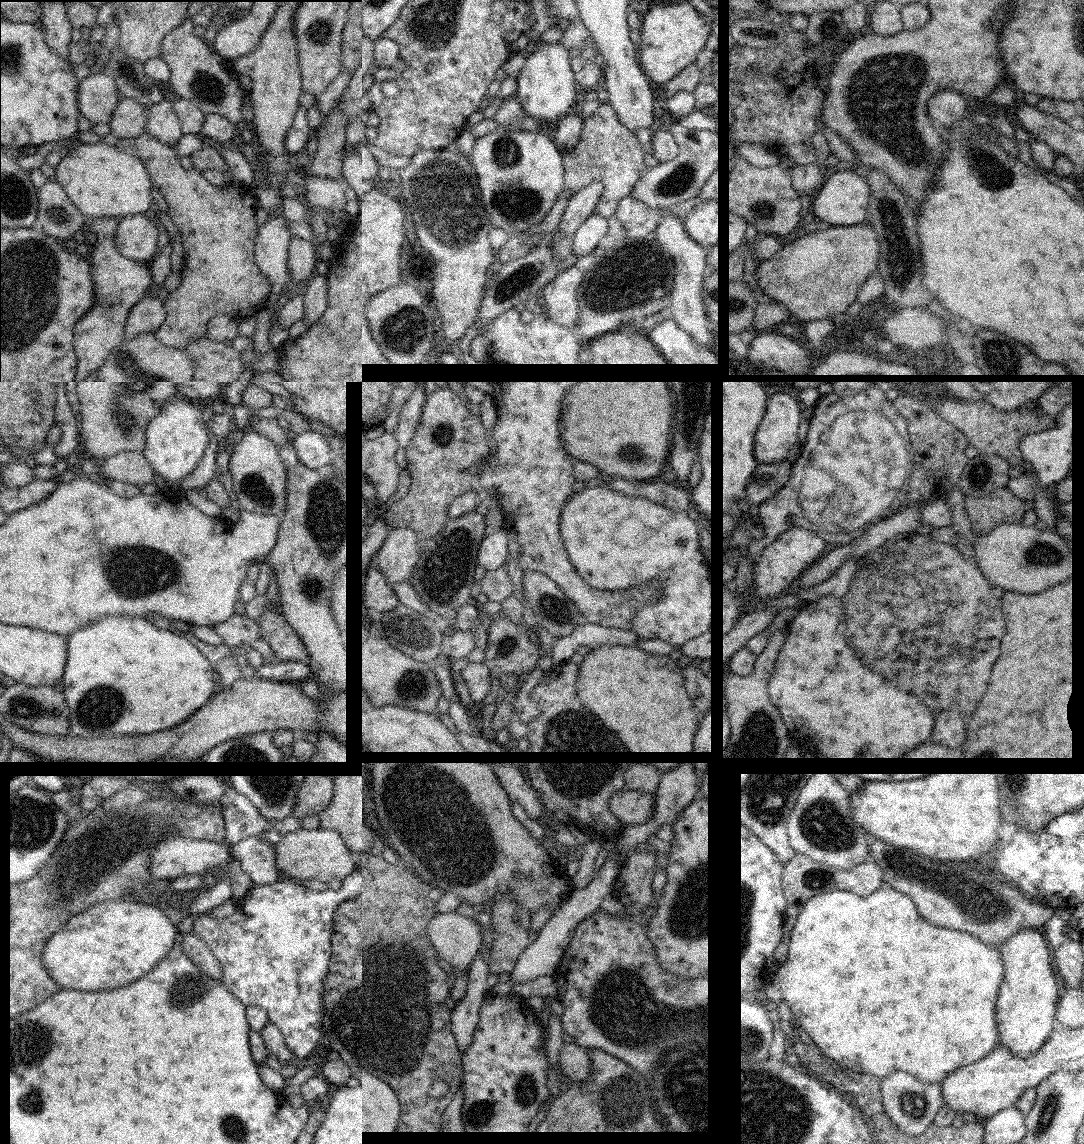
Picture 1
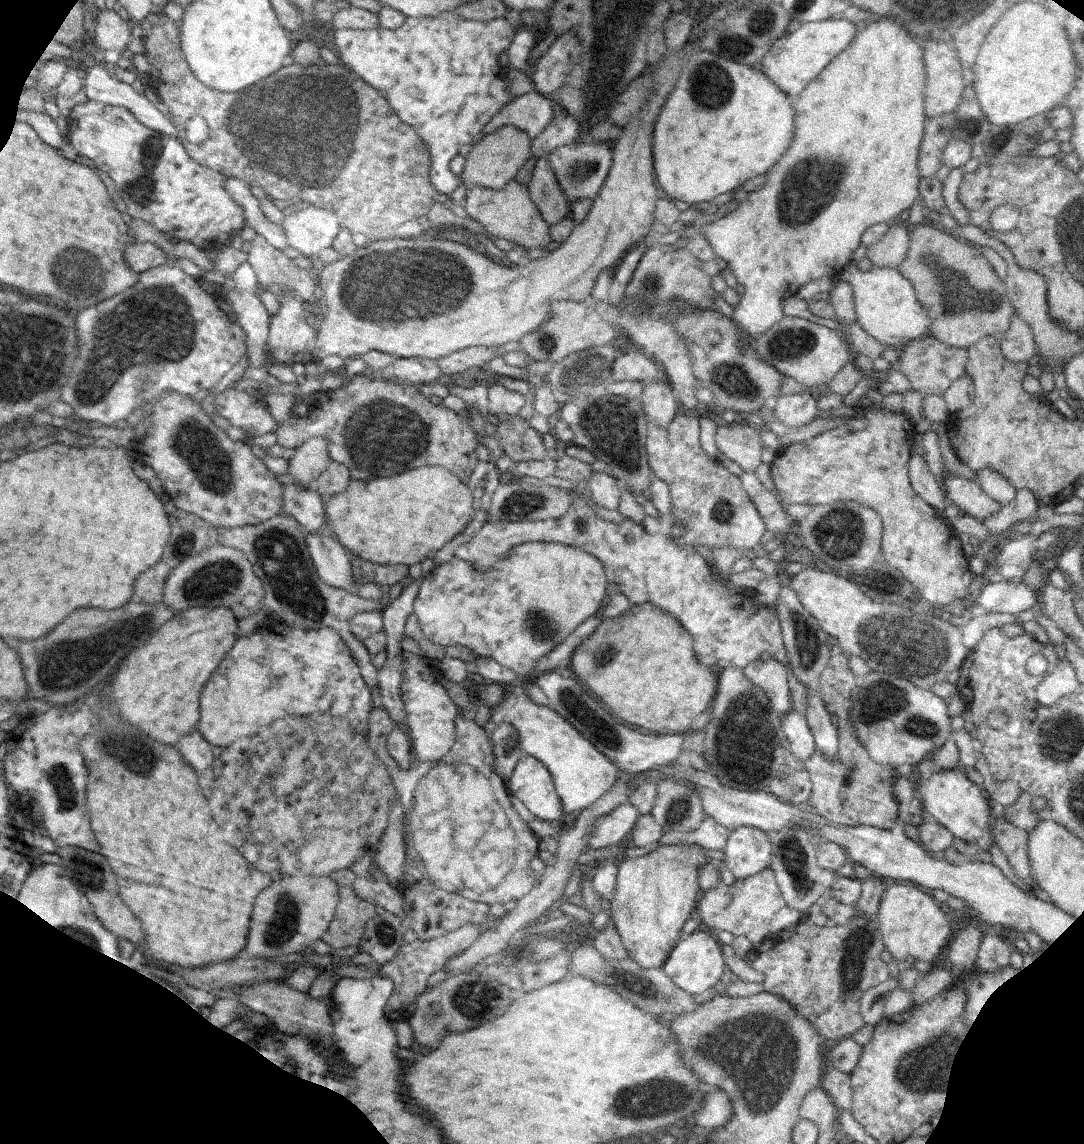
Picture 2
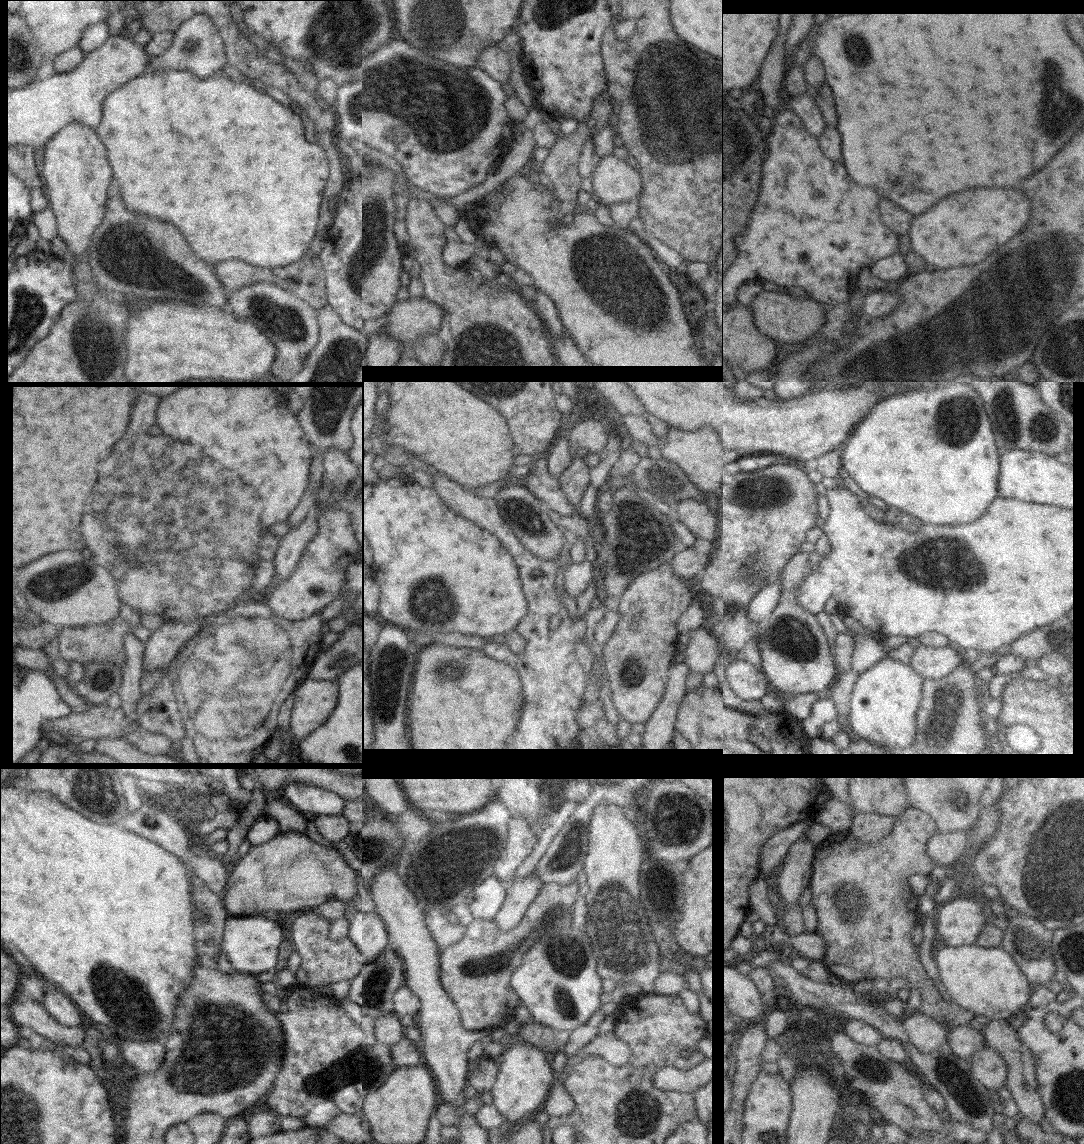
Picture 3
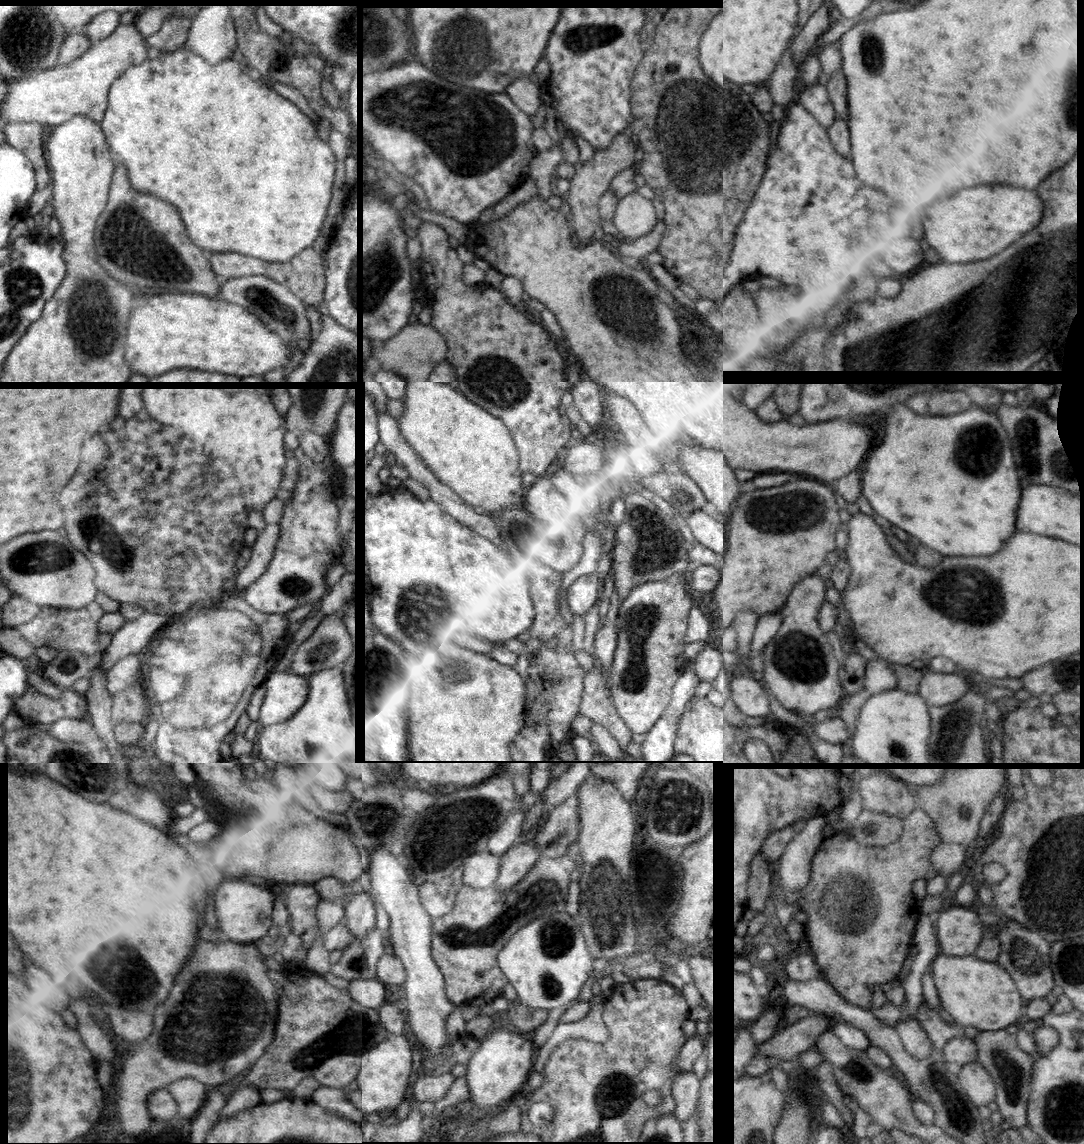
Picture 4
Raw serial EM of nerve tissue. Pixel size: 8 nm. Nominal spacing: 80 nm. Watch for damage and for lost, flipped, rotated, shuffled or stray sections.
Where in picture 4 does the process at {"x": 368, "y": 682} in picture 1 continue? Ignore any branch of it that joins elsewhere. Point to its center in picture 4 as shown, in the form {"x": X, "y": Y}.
{"x": 721, "y": 479}

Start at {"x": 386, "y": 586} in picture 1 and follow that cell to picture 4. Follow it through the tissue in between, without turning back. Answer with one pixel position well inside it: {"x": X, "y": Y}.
{"x": 707, "y": 532}

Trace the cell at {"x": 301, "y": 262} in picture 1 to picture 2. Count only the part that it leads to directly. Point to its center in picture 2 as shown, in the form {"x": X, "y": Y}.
{"x": 968, "y": 497}

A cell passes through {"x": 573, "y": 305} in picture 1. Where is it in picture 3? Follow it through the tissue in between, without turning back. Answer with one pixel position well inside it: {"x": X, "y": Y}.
{"x": 521, "y": 840}

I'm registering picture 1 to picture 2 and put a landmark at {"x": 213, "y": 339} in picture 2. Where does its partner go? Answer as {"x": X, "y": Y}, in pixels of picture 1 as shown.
{"x": 598, "y": 952}

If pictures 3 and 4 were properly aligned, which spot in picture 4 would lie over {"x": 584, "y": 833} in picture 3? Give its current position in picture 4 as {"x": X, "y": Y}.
{"x": 577, "y": 811}

